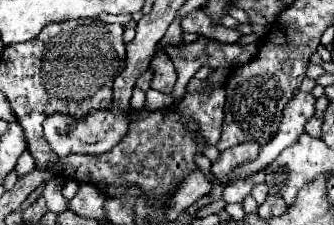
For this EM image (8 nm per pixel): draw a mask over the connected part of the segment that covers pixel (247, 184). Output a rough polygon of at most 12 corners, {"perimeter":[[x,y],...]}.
{"perimeter":[[265,171],[247,181],[225,187],[227,204],[242,203],[255,183],[265,181]]}

